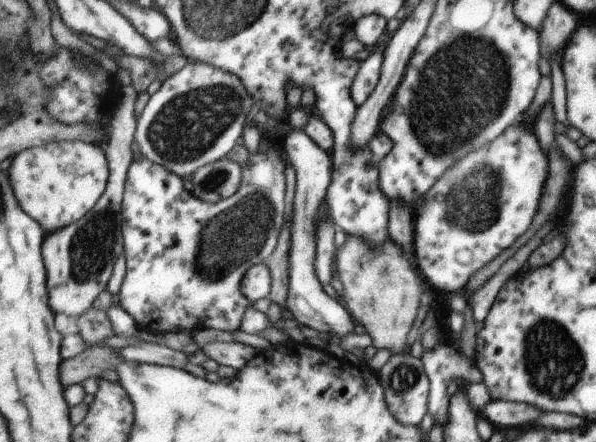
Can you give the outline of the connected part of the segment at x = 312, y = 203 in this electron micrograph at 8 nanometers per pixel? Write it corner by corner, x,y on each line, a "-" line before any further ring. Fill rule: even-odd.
293,129
286,134
286,138
282,140
282,146
286,160
296,172
296,191
289,252
290,290
287,300
288,310
292,312
299,324
318,330
322,334
328,334
326,350
330,354
340,357
344,352
340,350
339,343
346,335
353,332
354,322
349,312
338,304
336,299
332,299
324,293
323,285
317,279
314,268
315,236
313,233
315,232
315,219
317,218
317,210
325,200
325,194
331,179
331,157
329,153
318,148
318,145
308,138
308,133
302,129

